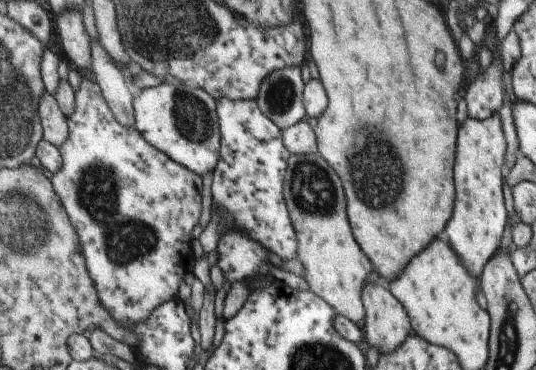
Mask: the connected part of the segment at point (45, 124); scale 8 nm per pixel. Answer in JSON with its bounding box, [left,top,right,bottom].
[37,91,68,147]

